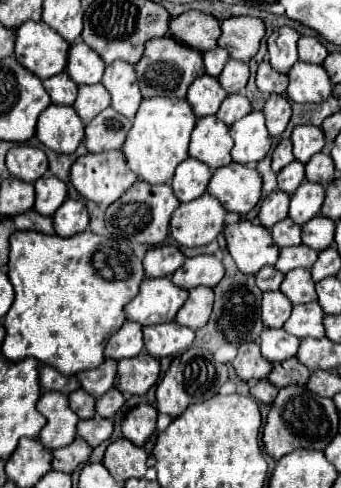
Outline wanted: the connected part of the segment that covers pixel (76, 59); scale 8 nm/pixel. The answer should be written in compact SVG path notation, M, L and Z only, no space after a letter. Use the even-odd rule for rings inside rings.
M84 42L70 46L66 72L76 84L98 84L102 80L104 68L106 64L102 62L102 58Z

